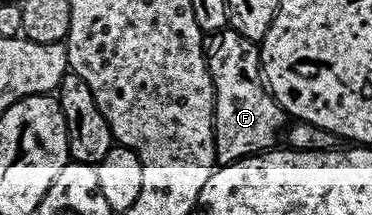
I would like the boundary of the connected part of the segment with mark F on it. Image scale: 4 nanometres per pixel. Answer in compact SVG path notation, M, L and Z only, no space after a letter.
M227 28L209 35L205 43L206 67L214 85L214 156L219 163L238 162L252 154L263 153L275 145L274 137L283 133L288 115L266 89L262 60L255 39L245 38L239 30Z

